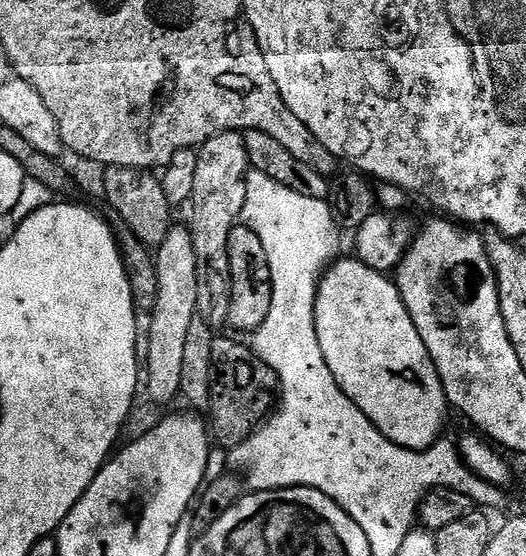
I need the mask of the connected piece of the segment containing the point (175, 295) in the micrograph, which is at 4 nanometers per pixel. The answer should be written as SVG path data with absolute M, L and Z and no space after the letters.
M173 226L154 253L157 266L157 306L149 313L151 325L145 328L145 392L155 404L167 404L181 393L185 362L185 342L189 326L197 318L197 254L193 254L190 227Z

